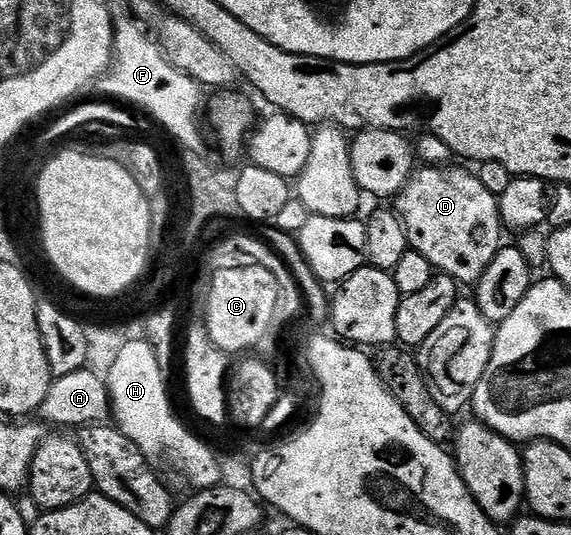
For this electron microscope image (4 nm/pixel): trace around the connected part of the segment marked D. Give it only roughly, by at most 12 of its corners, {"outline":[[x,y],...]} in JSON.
{"outline":[[419,167],[394,198],[432,270],[478,285],[499,199],[474,172]]}

